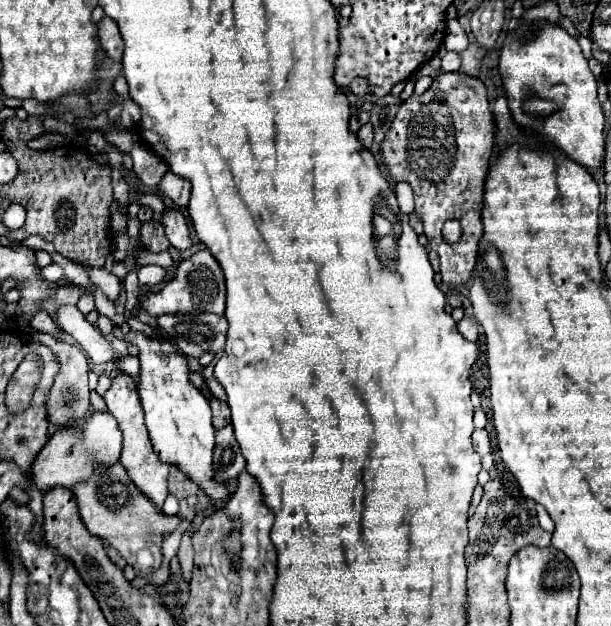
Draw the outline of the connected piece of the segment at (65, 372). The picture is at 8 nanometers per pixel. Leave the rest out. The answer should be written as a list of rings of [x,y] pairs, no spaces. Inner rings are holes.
[[[25,328],[23,336],[25,334],[29,334],[33,340],[39,340],[39,342],[47,344],[55,352],[55,356],[61,364],[61,368],[55,376],[55,382],[51,386],[51,394],[47,398],[47,418],[49,418],[49,422],[57,424],[57,426],[63,426],[73,418],[85,418],[91,412],[91,406],[89,406],[89,386],[87,386],[87,370],[89,368],[87,368],[87,358],[83,354],[83,350],[77,348],[77,346],[71,346],[67,342],[57,342],[55,338],[47,336],[47,334],[41,334],[41,332],[35,332],[31,328]]]

